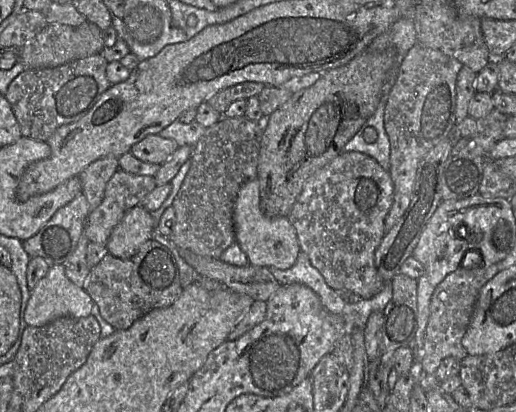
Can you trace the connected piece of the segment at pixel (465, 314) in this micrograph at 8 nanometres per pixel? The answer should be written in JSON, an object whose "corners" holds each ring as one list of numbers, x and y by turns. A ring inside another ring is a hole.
{"corners":[[497,264,488,267,466,269,460,266,435,288,430,302,430,315,426,327,423,351,416,368,416,383,418,382,424,393,441,382,436,379,436,371,441,361,446,357,464,359,468,353,462,345,474,312,475,304,481,288,500,270]]}

